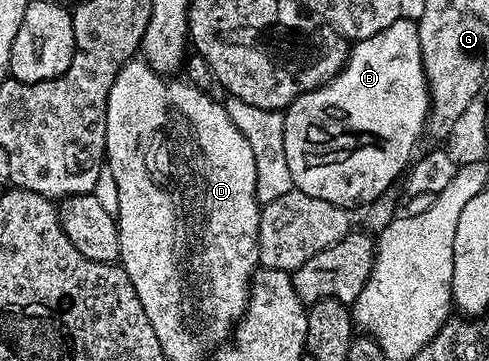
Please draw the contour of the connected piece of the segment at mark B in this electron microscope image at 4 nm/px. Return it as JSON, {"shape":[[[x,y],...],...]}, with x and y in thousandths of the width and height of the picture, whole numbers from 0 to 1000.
{"shape":[[[824,53],[822,58],[806,58],[806,69],[765,91],[757,102],[726,111],[718,122],[716,150],[703,175],[703,188],[673,230],[663,230],[650,247],[611,263],[579,310],[585,457],[593,457],[593,490],[597,493],[599,521],[618,535],[634,535],[634,546],[650,546],[658,557],[675,557],[683,568],[706,579],[722,579],[720,573],[732,571],[734,562],[751,568],[765,560],[771,546],[787,537],[800,521],[793,515],[810,493],[816,499],[834,474],[847,432],[853,427],[851,393],[857,391],[859,374],[863,385],[871,363],[877,294],[875,219],[867,208],[867,183],[863,180],[863,125],[855,102],[853,55]]]}

